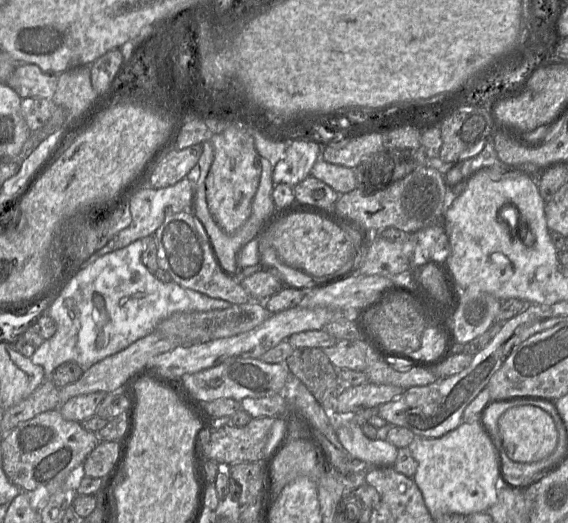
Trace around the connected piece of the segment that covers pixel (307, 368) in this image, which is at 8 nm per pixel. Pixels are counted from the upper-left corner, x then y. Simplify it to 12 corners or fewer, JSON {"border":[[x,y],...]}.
{"border":[[318,347],[295,348],[285,363],[330,420],[340,370]]}

